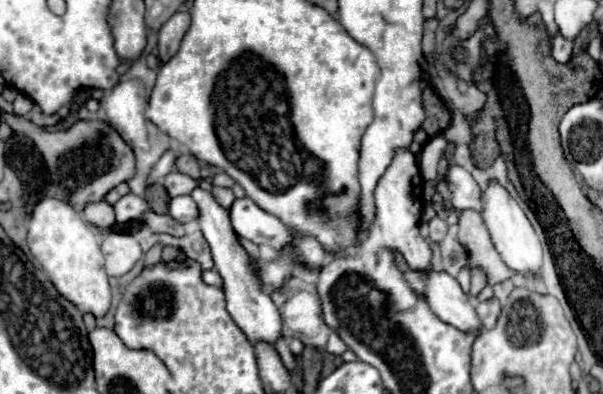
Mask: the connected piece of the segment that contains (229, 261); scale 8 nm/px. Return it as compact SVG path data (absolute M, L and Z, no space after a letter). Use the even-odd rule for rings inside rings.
M195 188L191 192L193 200L199 206L199 226L201 232L205 236L205 240L211 246L211 254L215 260L215 270L221 274L223 282L225 282L225 298L227 298L227 310L233 316L235 324L245 332L245 336L249 338L249 342L257 342L257 340L265 340L275 344L275 340L281 336L281 316L277 306L273 304L273 300L269 298L269 294L265 290L261 290L261 286L257 284L257 276L253 276L253 264L249 254L245 252L245 248L239 244L235 230L231 228L231 220L225 208L221 208L213 196L201 188Z

